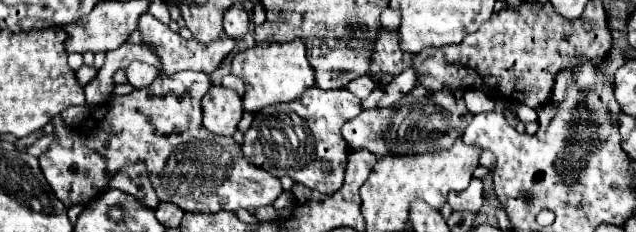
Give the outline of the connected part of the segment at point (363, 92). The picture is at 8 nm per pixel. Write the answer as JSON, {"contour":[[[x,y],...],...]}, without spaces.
{"contour":[[[361,76],[361,78],[353,80],[353,82],[349,82],[347,90],[351,90],[353,94],[357,94],[359,98],[367,98],[367,96],[373,94],[375,88],[377,88],[377,82],[371,76]]]}

